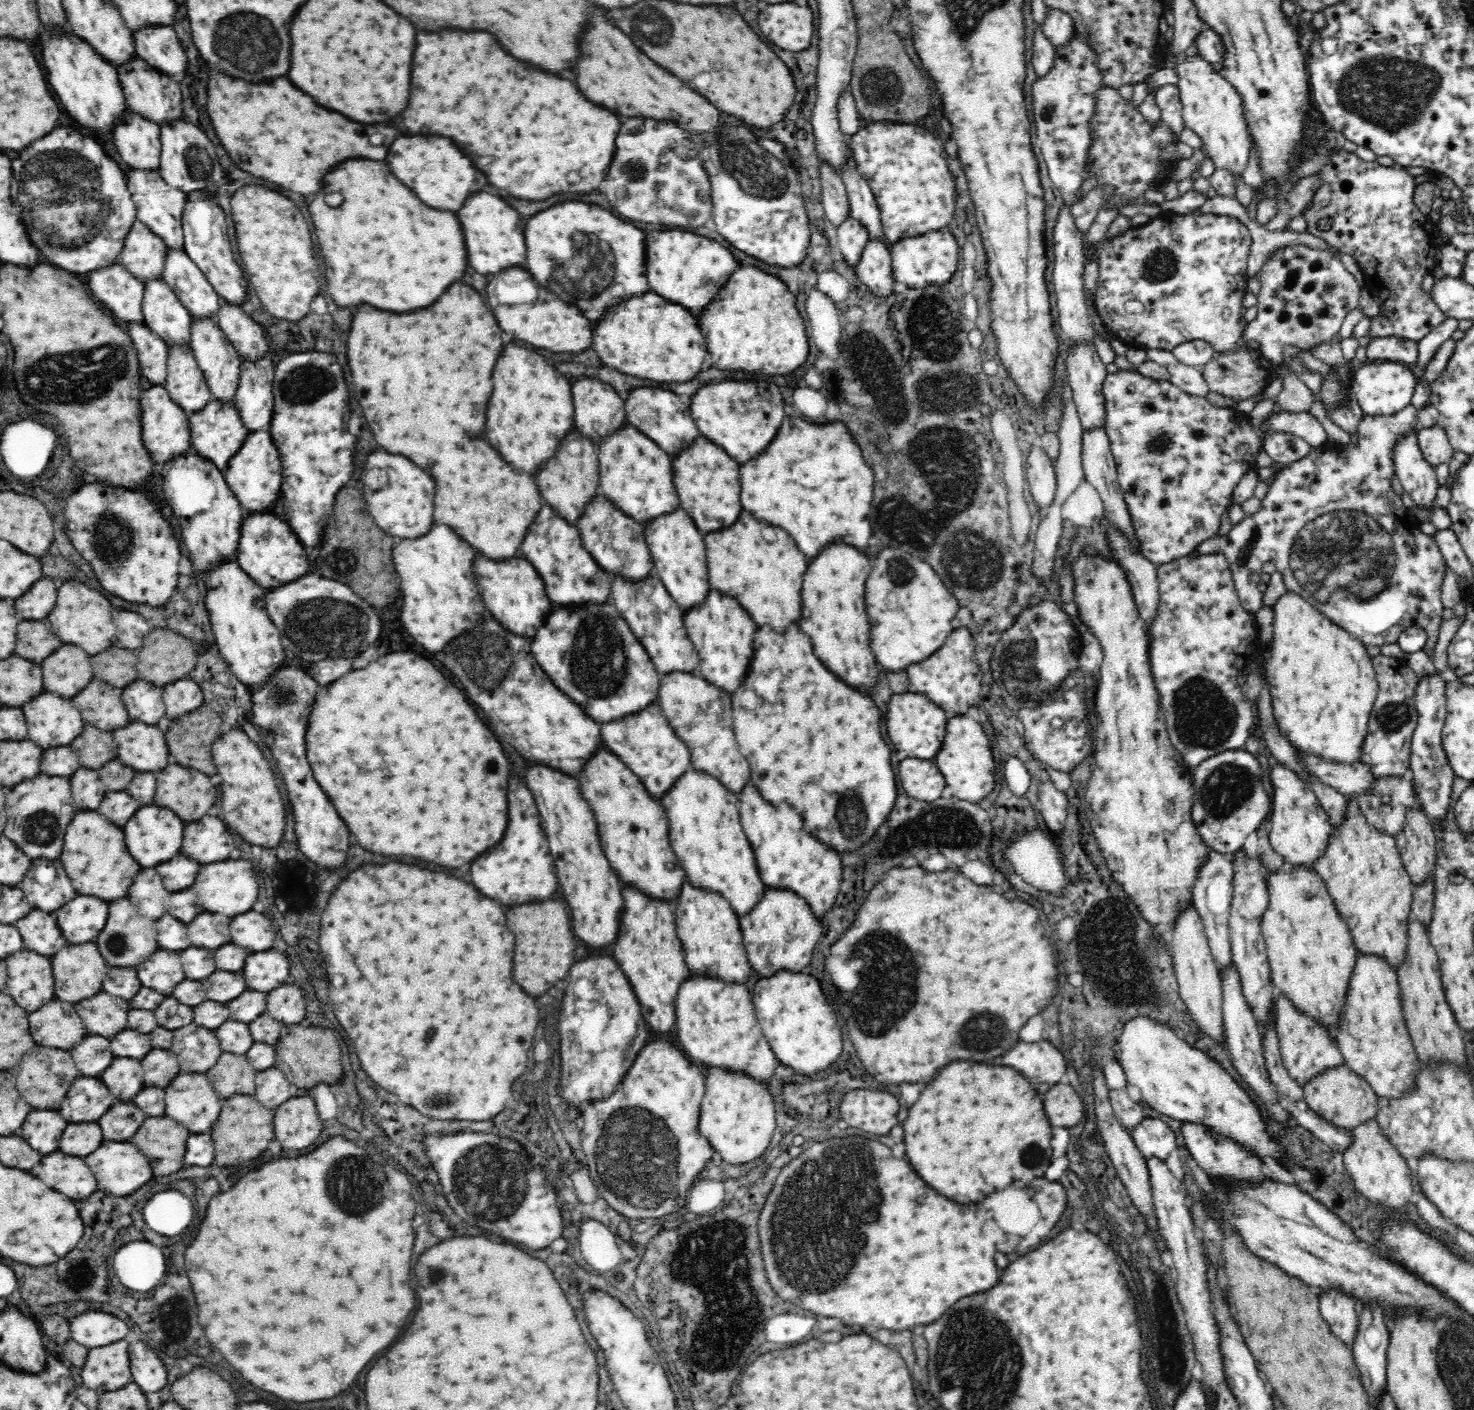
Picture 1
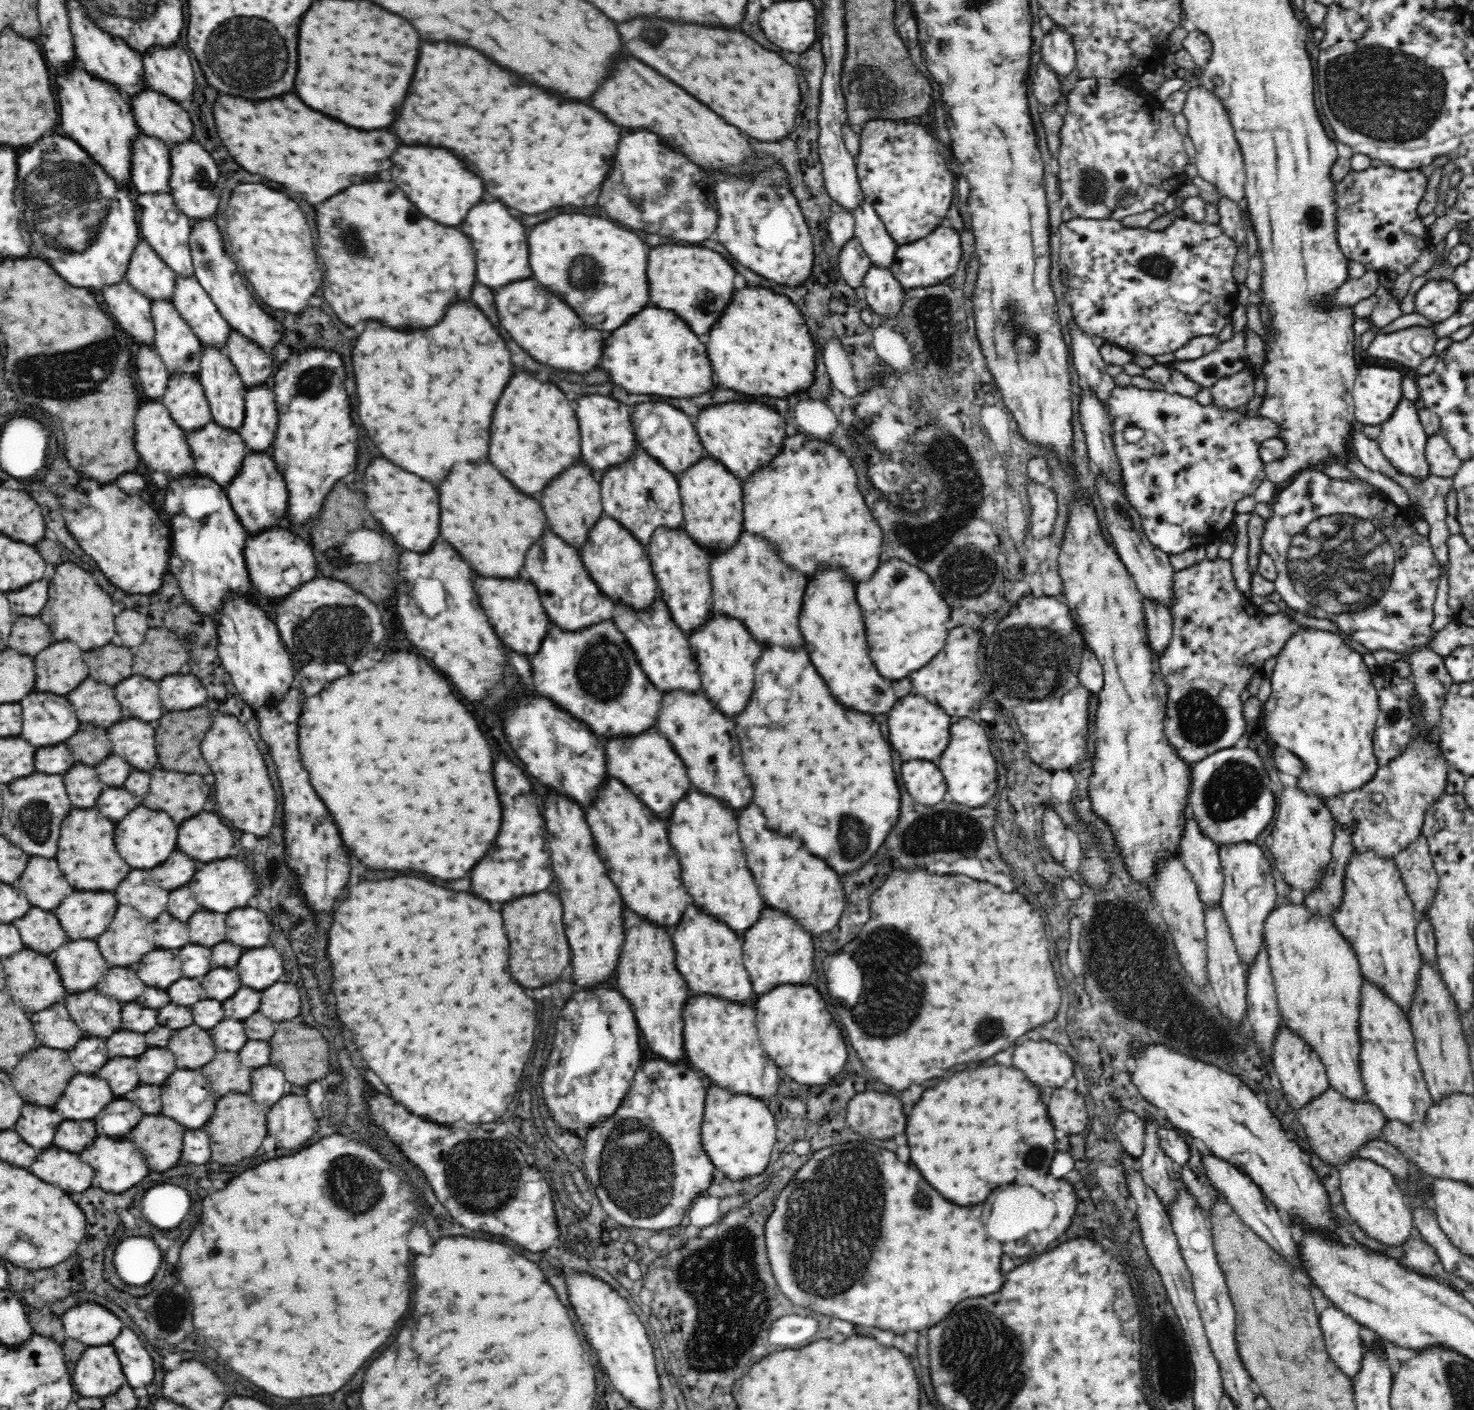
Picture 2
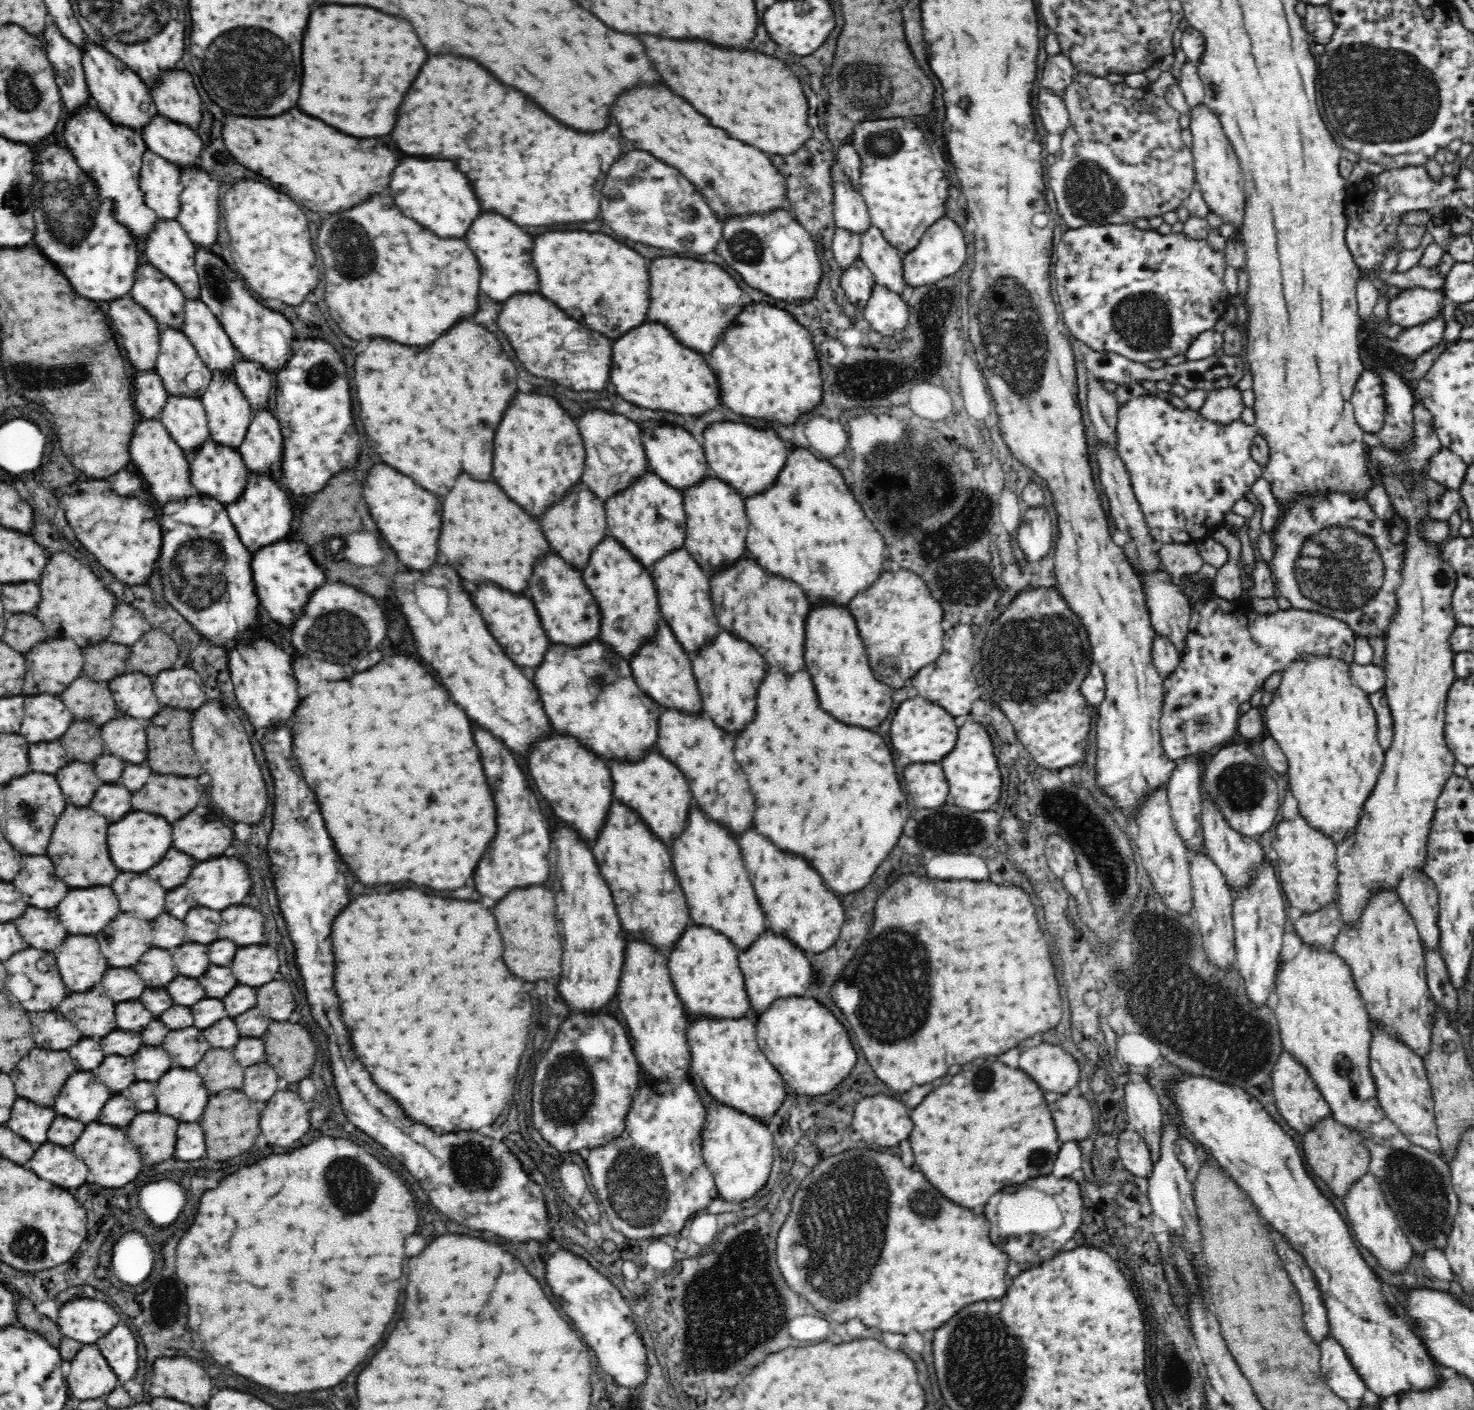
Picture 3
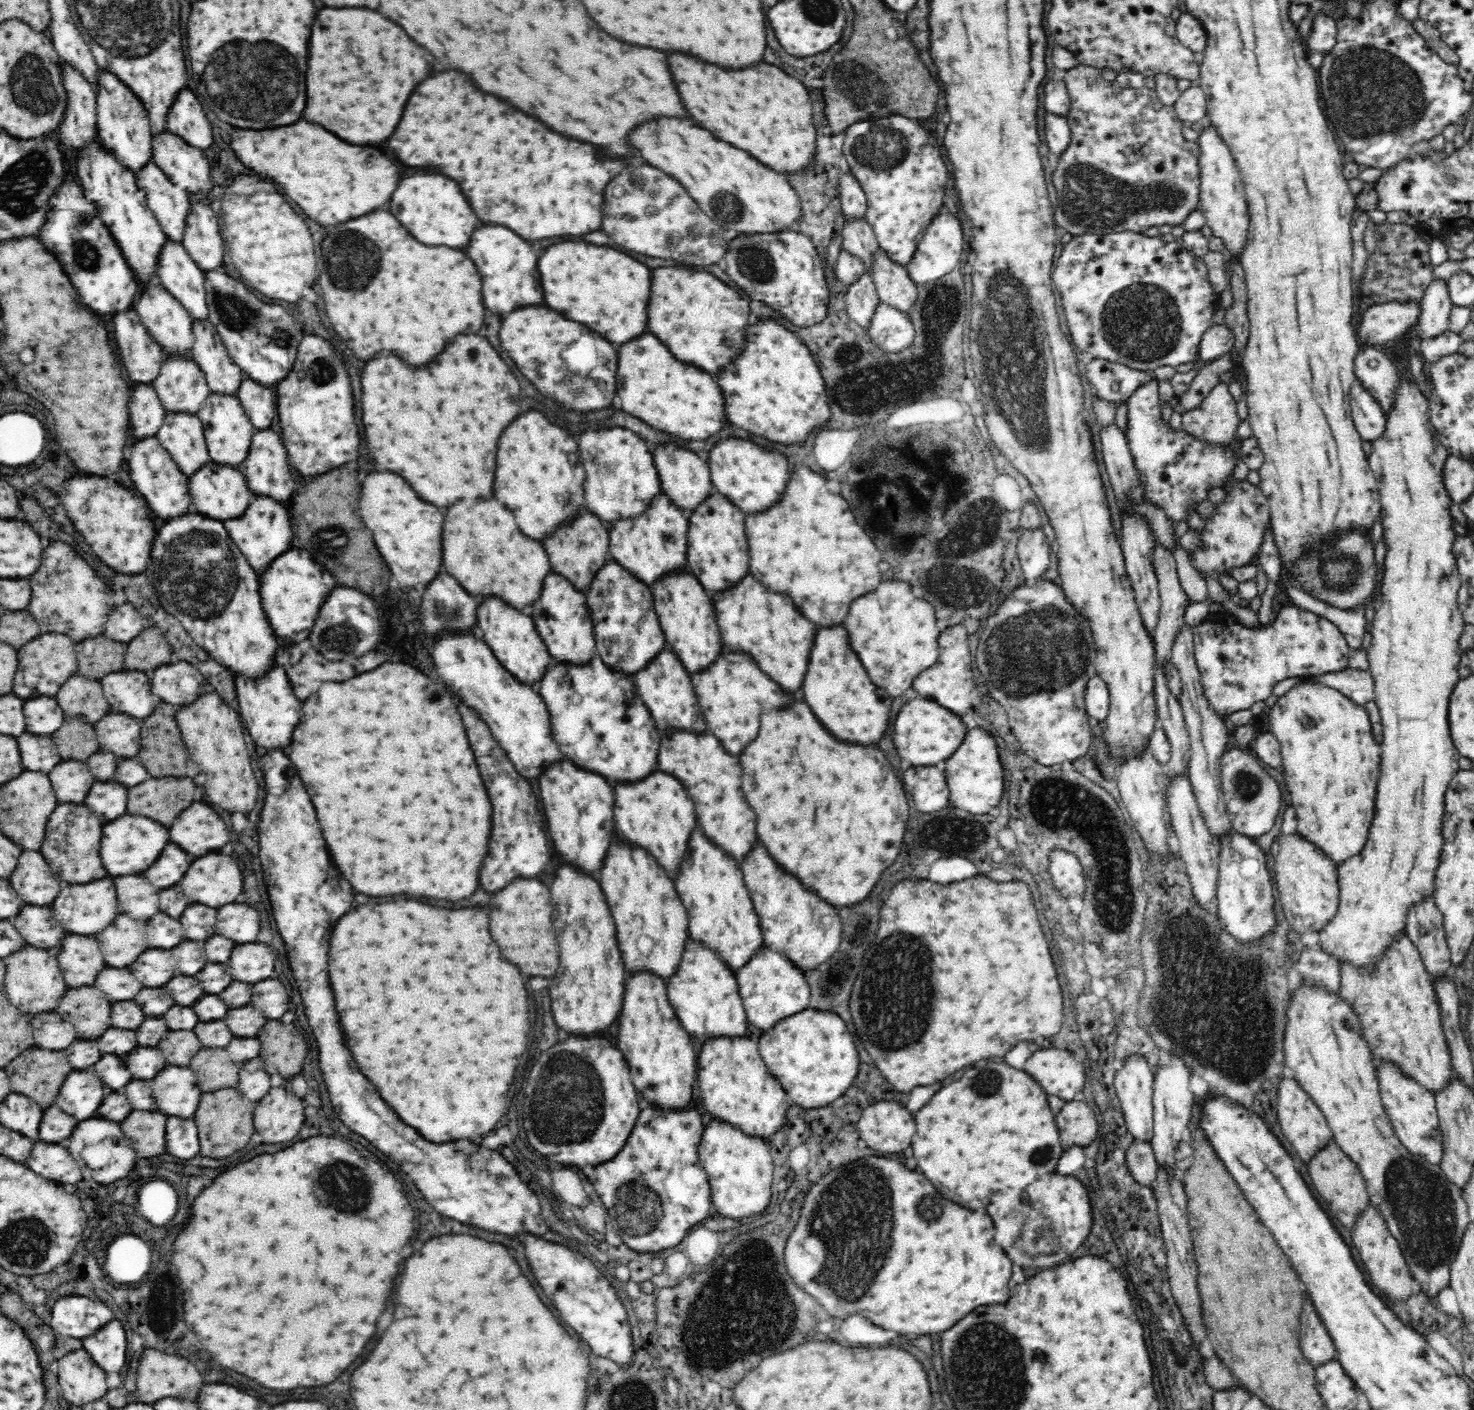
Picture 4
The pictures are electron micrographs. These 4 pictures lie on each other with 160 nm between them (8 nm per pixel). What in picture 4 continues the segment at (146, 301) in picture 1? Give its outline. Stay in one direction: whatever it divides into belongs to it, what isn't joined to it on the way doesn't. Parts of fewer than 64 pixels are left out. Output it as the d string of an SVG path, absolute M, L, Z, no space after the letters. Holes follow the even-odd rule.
M178 355L167 357L152 385L168 415L197 414L211 393L195 361Z

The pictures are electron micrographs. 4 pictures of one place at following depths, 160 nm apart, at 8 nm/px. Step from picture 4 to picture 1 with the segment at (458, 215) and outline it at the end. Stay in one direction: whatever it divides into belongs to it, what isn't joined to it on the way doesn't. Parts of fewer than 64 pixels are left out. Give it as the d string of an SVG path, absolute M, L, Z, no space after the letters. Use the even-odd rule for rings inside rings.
M402 136L396 138L394 144L388 150L388 162L392 174L404 182L414 194L436 210L448 210L458 212L464 202L480 192L486 184L486 176L478 170L474 170L474 164L470 158L466 158L448 138L442 136Z

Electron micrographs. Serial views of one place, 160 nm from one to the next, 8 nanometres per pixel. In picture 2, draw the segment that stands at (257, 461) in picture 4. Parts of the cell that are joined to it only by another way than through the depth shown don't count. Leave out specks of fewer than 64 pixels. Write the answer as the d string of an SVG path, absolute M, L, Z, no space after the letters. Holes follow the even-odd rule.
M267 385L248 389L245 394L244 424L239 433L249 452L270 453L278 421L274 391Z

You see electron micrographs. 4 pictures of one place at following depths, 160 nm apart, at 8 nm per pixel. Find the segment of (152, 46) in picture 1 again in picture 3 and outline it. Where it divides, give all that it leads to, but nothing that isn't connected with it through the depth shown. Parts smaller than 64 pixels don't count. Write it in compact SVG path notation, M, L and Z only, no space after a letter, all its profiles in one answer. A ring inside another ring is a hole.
M172 69L153 84L151 95L157 114L196 130L202 120L202 99L188 71Z

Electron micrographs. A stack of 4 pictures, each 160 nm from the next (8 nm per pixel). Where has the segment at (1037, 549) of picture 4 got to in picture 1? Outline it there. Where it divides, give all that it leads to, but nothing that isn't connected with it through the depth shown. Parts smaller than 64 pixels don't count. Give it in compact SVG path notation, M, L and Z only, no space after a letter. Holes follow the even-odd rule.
M1035 443L1024 467L1032 498L1036 501L1038 510L1044 514L1055 497L1057 487L1055 465L1045 451L1041 450L1039 443Z

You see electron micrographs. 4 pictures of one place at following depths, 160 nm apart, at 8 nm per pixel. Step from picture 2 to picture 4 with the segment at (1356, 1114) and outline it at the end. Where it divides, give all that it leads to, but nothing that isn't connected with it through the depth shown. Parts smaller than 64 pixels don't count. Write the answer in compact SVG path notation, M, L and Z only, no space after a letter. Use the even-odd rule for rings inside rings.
M1332 1140L1331 1143L1327 1144L1326 1148L1316 1153L1316 1156L1307 1164L1307 1169L1316 1192L1328 1204L1328 1212L1334 1214L1334 1218L1351 1232L1359 1216L1369 1206L1366 1182L1364 1182L1364 1177L1362 1177L1356 1163L1352 1162L1350 1157L1344 1155L1344 1152Z

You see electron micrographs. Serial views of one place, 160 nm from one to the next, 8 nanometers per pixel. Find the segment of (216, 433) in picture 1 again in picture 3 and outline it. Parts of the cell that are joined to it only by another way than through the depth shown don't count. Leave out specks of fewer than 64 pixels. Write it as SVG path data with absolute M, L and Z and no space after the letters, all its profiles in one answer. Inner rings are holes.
M212 439L202 443L190 460L191 481L198 494L210 497L227 507L235 503L244 492L250 472L239 451L215 444Z

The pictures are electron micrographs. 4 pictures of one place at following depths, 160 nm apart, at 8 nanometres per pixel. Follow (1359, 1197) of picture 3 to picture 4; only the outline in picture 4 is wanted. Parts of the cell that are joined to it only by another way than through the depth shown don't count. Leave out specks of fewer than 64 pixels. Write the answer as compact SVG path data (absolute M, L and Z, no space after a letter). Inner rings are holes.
M1369 1205L1366 1210L1359 1216L1354 1228L1351 1230L1354 1248L1362 1260L1362 1266L1366 1268L1370 1278L1370 1284L1378 1289L1382 1296L1386 1296L1393 1303L1402 1303L1410 1300L1413 1296L1413 1277L1410 1269L1404 1261L1402 1251L1398 1247L1398 1241L1390 1235L1384 1219L1378 1215L1378 1211Z

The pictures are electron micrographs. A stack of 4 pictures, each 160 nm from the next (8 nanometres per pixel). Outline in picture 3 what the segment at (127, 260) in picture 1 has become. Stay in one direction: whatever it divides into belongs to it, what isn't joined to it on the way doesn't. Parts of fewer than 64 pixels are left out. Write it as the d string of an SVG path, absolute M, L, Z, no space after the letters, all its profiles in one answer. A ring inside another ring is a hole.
M150 263L142 264L136 269L135 283L129 292L129 296L158 324L160 330L173 328L182 330L184 325L184 307L186 299L180 288Z

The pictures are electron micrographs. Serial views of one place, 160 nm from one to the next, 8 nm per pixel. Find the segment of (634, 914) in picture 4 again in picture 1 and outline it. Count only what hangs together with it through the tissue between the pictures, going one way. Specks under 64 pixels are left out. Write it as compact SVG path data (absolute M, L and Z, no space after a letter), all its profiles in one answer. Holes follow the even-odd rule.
M602 744L600 750L595 752L595 755L585 764L582 772L577 774L577 779L582 796L586 798L590 808L594 810L596 822L598 822L597 834L600 835L602 850L610 866L620 876L620 880L638 888L640 892L644 892L650 898L664 900L664 902L675 902L680 890L682 890L686 876L684 876L684 868L680 868L680 862L676 860L676 856L670 848L668 819L664 808L658 804L658 800L654 800L646 791L644 784L640 783L638 776L628 769L614 753L604 750Z

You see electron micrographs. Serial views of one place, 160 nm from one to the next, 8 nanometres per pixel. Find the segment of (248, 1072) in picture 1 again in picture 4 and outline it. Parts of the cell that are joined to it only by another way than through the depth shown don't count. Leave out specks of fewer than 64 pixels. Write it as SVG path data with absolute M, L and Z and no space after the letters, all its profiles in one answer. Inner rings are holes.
M202 1048L190 1060L190 1068L196 1072L202 1092L214 1092L220 1088L236 1088L238 1072L242 1064L230 1060L224 1048Z

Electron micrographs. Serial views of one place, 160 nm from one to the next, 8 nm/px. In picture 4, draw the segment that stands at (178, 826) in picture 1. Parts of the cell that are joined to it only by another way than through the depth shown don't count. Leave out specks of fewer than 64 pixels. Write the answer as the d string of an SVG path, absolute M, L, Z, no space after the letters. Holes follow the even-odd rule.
M120 816L104 826L100 858L108 874L130 876L150 868L158 860L166 842L168 842L168 830L162 824L156 824L146 816Z

